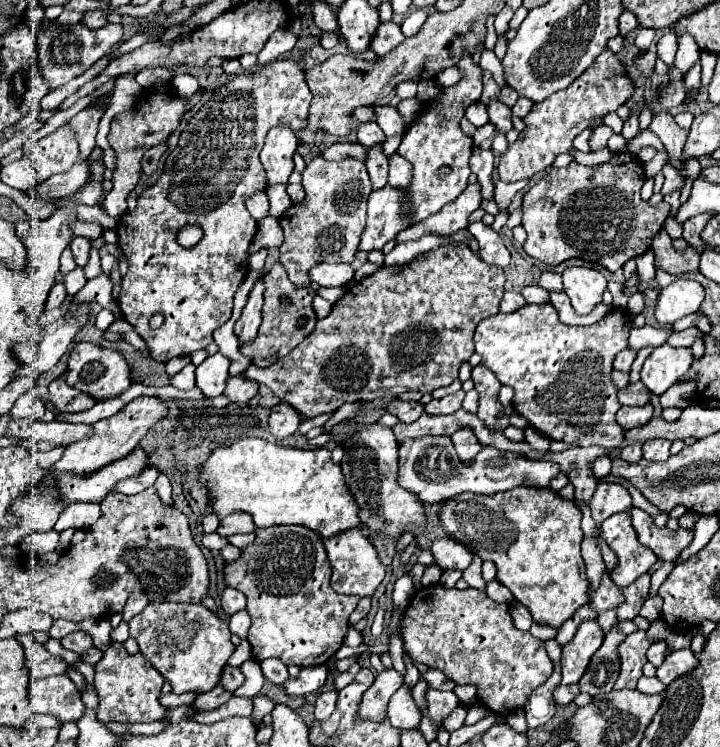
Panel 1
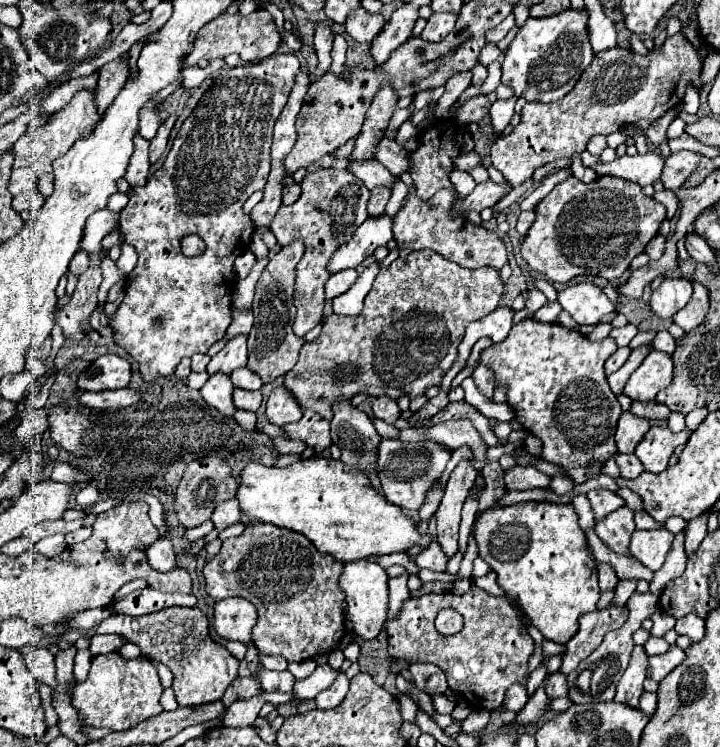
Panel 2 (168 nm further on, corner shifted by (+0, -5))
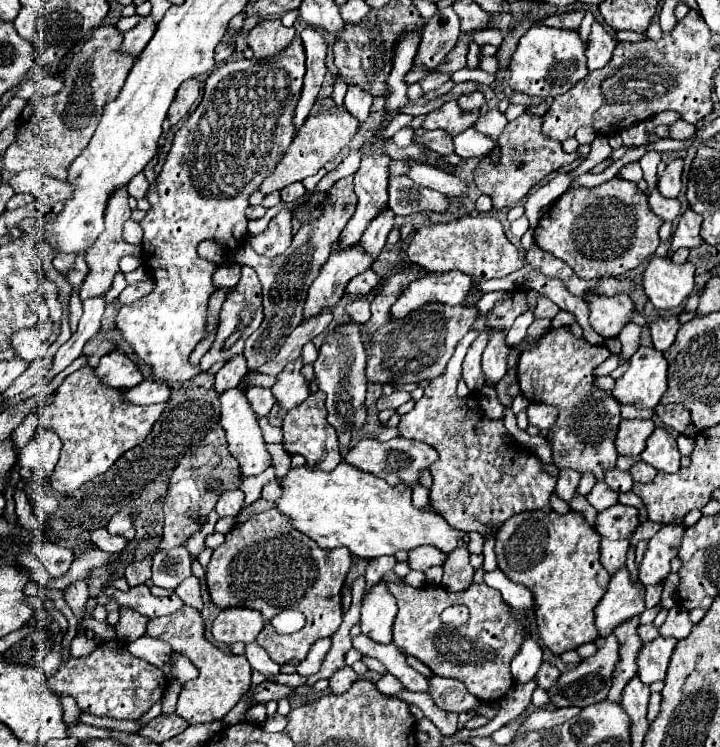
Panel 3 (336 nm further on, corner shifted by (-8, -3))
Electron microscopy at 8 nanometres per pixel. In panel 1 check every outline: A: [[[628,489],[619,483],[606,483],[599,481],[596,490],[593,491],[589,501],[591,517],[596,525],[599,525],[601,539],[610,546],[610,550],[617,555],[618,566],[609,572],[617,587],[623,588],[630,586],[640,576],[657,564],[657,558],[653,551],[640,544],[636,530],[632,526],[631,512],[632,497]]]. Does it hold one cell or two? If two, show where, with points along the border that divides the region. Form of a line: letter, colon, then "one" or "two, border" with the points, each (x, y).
A: two, border (629, 511), (616, 512), (608, 516), (599, 525)

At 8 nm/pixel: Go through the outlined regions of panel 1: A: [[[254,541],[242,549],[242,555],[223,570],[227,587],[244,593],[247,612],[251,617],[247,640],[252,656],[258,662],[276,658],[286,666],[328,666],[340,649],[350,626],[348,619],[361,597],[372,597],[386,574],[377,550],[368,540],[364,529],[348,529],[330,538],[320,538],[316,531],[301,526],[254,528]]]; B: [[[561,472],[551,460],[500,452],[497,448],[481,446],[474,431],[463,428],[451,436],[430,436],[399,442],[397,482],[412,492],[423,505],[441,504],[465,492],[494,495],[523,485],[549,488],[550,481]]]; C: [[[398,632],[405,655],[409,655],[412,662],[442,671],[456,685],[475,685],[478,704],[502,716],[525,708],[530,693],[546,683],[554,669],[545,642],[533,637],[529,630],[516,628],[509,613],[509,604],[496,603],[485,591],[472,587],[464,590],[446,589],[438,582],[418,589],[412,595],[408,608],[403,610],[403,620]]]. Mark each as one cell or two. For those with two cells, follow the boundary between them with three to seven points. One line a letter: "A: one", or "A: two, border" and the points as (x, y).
A: two, border (323, 538), (322, 543), (332, 570), (330, 585), (339, 593), (353, 594), (359, 598)
B: two, border (451, 436), (450, 439), (456, 456), (466, 465), (473, 460), (482, 446)
C: one

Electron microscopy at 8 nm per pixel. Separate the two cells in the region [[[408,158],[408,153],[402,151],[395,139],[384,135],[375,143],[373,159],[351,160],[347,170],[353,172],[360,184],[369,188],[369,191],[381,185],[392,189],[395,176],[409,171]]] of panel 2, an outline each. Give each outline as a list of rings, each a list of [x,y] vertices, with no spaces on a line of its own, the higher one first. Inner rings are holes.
[[[386,135],[379,137],[375,143],[373,159],[382,163],[385,168],[393,174],[393,177],[402,175],[409,171],[409,155],[402,151],[395,139],[390,139]]]
[[[376,159],[351,160],[347,168],[357,176],[362,186],[369,188],[369,191],[381,185],[392,189],[395,182],[393,174]]]

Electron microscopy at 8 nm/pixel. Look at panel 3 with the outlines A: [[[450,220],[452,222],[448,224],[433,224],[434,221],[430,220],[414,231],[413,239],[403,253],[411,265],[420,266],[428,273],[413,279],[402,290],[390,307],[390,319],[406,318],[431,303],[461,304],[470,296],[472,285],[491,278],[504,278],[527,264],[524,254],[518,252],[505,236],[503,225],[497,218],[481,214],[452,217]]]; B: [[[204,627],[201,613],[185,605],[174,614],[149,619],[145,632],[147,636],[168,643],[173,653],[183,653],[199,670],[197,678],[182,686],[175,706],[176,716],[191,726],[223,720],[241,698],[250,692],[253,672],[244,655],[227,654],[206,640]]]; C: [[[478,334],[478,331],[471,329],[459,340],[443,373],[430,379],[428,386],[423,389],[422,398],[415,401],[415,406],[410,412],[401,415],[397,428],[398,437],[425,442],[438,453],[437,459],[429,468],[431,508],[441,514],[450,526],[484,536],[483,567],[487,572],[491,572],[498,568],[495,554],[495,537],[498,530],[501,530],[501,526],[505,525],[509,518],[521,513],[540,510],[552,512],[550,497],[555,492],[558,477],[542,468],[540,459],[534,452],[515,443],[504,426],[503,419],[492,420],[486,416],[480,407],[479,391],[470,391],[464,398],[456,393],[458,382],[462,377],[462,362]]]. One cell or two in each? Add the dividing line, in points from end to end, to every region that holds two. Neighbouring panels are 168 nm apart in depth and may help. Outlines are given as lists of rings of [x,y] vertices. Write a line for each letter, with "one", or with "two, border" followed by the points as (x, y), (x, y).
A: two, border (428, 272), (430, 270), (446, 271), (456, 268), (469, 273), (476, 283)
B: one
C: one

